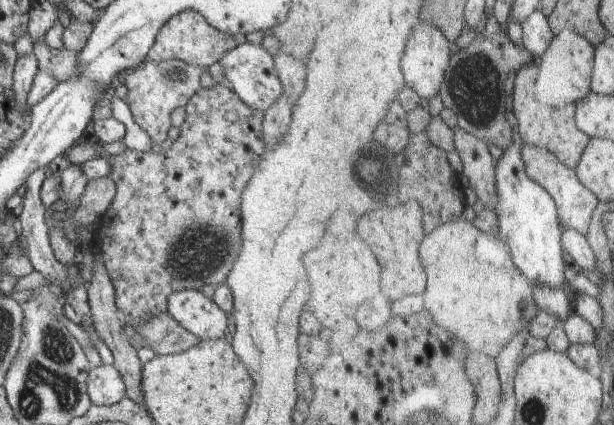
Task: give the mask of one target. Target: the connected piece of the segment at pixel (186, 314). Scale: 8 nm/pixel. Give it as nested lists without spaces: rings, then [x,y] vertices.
[[[202,291],[174,292],[167,300],[167,312],[188,332],[199,339],[222,339],[228,328],[226,313]]]

